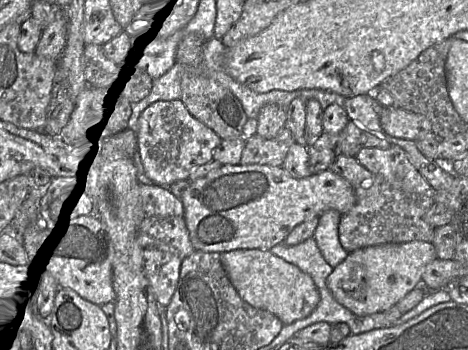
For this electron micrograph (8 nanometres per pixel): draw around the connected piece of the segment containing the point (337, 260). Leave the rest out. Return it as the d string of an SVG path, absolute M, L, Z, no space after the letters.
M327 210L319 217L314 238L324 259L332 267L338 266L348 256L339 240L339 222L341 214L337 210Z

